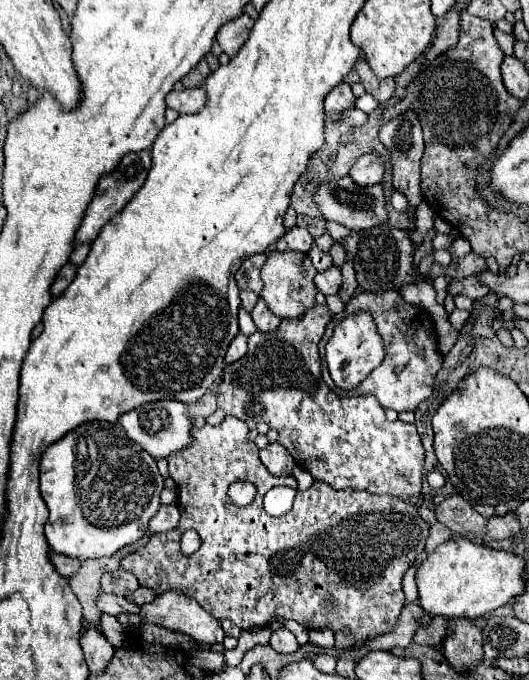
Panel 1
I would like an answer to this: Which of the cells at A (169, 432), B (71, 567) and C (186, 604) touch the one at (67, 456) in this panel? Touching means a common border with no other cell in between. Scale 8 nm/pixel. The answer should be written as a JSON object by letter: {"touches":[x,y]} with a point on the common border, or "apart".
{"A":{"touches":[135,441]},"B":{"touches":[65,555]},"C":"apart"}

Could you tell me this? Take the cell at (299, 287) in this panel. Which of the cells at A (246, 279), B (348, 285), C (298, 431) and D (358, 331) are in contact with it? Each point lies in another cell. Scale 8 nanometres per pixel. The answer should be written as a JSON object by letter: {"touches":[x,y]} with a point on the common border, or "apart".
{"A":{"touches":[260,274]},"B":"apart","C":{"touches":[300,315]},"D":"apart"}

